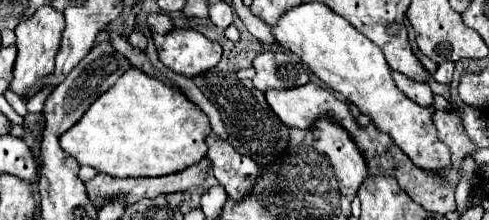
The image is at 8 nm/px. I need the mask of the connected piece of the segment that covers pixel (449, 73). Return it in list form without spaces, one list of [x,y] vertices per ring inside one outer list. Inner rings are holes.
[[[443,62],[443,64],[437,68],[437,72],[433,74],[433,78],[435,78],[437,82],[441,82],[441,84],[449,84],[451,78],[453,78],[453,64],[451,64],[451,62]]]

